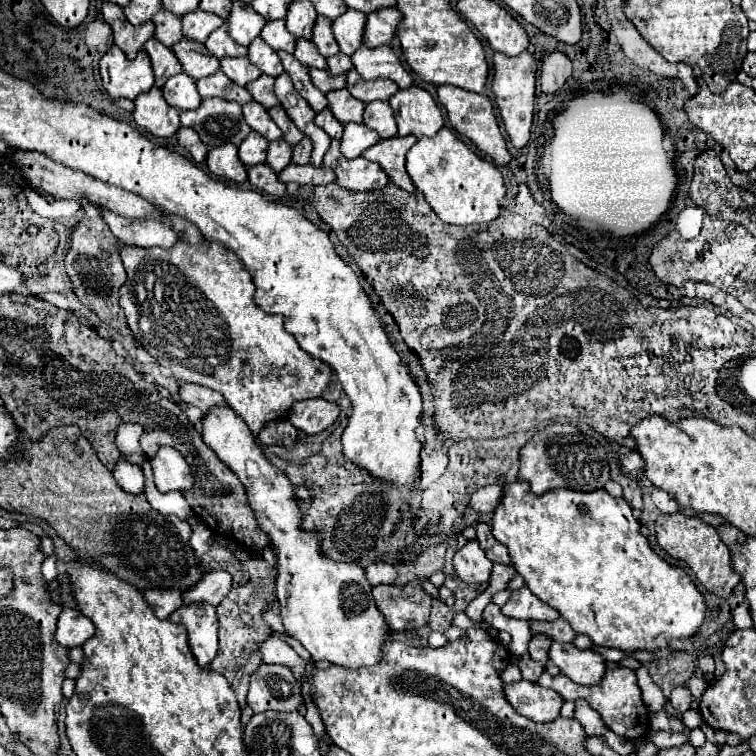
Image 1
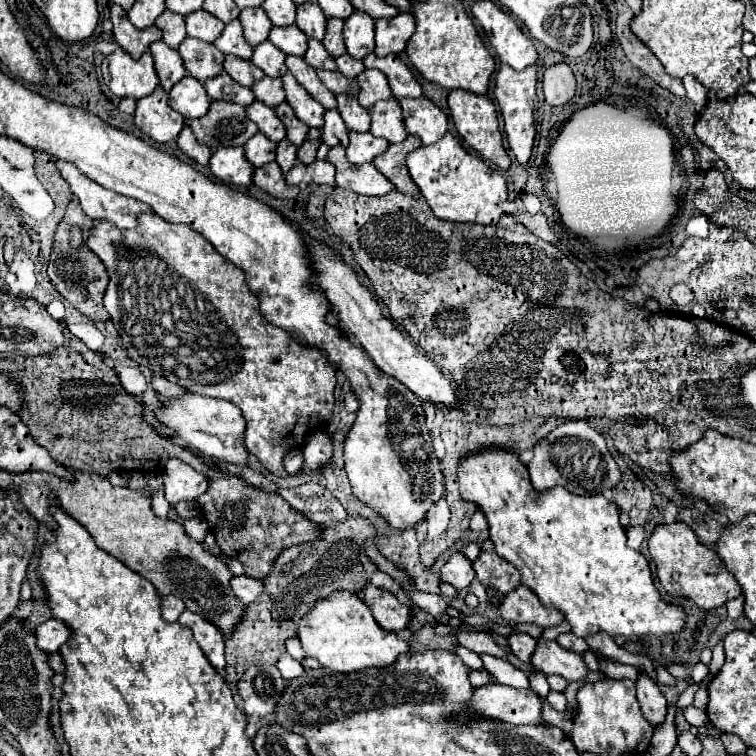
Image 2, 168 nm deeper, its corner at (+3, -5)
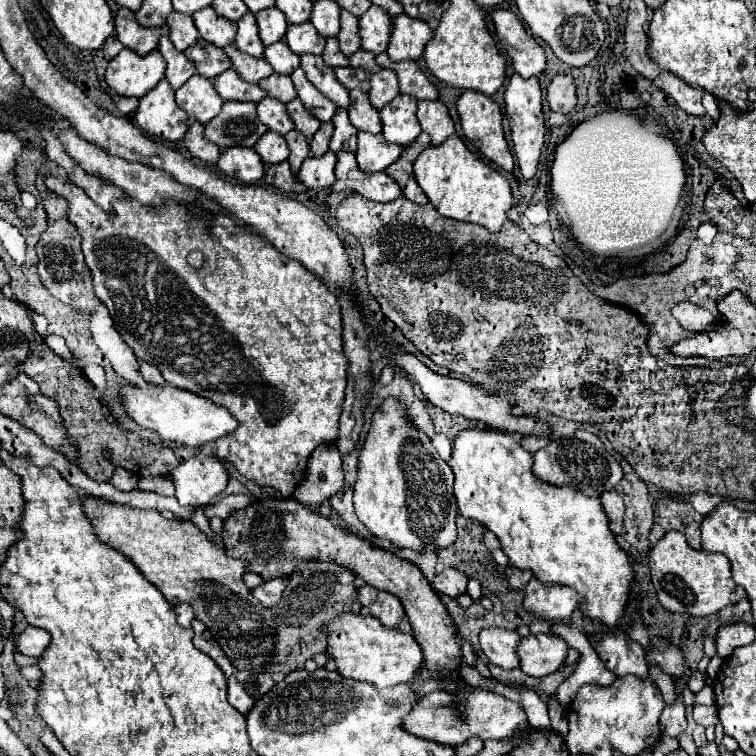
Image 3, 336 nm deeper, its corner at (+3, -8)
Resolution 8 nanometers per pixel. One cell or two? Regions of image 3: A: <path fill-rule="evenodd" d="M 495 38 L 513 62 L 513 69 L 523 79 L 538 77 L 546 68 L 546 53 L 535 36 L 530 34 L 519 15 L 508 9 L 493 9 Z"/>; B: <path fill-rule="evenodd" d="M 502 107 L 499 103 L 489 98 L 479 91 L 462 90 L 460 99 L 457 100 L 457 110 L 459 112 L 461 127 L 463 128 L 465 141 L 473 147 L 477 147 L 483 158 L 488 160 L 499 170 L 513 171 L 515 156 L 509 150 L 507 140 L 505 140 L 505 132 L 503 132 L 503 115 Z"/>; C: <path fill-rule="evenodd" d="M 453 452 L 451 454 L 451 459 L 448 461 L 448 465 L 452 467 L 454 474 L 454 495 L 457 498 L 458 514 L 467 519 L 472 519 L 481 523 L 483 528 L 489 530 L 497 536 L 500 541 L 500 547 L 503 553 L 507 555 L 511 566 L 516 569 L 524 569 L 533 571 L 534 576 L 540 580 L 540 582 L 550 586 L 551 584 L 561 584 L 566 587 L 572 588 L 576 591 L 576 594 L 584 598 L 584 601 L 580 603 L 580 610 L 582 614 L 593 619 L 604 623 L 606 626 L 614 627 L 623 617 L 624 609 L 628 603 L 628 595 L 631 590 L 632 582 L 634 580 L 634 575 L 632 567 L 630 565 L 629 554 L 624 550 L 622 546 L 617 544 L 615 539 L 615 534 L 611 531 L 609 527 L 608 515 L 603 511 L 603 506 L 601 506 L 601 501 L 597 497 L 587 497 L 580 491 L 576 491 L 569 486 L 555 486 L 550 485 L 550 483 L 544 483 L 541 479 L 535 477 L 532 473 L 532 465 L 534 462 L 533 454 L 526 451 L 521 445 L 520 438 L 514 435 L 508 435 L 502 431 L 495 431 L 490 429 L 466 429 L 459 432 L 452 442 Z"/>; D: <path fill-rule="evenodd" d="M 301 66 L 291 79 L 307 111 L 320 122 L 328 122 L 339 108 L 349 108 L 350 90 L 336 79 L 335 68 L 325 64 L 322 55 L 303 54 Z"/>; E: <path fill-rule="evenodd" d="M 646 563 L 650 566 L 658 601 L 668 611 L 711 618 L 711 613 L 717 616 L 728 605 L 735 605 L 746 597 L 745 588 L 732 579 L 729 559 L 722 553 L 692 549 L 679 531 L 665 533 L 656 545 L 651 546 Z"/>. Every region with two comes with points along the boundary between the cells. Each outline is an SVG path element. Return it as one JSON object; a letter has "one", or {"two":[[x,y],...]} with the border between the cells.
{"A":"one","B":"one","C":"one","D":{"two":[[301,66],[306,78],[327,98],[340,107]]},"E":"one"}

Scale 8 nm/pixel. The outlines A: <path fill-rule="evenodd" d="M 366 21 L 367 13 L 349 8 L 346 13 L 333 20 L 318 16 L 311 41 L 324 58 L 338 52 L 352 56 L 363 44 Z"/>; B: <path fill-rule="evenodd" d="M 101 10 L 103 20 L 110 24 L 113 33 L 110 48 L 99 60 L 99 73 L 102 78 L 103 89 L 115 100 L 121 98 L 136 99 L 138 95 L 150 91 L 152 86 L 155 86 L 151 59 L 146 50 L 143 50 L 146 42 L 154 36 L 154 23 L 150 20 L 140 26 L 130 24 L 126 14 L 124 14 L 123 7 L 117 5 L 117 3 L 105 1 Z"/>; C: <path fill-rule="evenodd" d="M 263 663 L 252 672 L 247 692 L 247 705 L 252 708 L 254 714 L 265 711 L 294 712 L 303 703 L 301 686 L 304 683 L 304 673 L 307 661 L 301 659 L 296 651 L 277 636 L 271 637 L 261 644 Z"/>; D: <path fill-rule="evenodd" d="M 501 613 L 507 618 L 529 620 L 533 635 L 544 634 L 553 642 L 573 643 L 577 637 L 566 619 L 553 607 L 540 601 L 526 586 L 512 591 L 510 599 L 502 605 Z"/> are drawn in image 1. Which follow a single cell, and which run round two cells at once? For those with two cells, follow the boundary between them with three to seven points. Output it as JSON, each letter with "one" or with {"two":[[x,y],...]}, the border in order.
{"A":{"two":[[333,20],[331,25],[333,37],[340,51]]},"B":{"two":[[111,43],[114,43],[129,58],[133,58],[143,50]]},"C":{"two":[[263,662],[282,664],[291,672],[300,686]]},"D":{"two":[[561,616],[548,621],[529,620]]}}

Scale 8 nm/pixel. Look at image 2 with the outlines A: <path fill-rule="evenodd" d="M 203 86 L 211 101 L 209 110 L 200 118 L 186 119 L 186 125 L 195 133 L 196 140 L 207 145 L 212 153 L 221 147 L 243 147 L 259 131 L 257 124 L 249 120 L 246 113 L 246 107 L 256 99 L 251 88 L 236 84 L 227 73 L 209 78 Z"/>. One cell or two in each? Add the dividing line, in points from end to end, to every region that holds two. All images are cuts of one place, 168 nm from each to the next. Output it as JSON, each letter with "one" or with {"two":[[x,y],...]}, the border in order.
{"A":{"two":[[211,101],[225,100],[245,107]]}}

